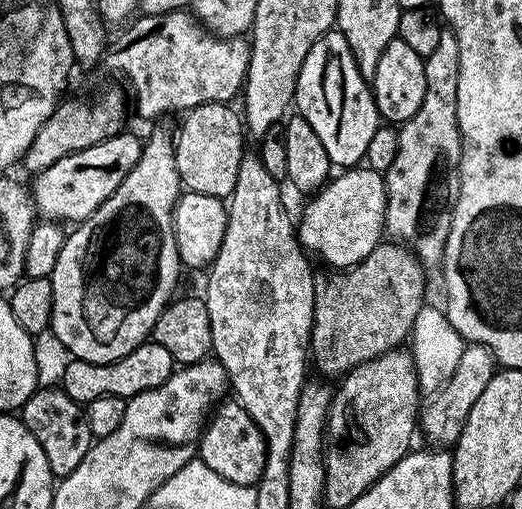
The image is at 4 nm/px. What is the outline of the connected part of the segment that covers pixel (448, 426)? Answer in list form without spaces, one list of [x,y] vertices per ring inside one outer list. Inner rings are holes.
[[[469,344],[465,349],[463,358],[459,358],[459,366],[455,374],[443,385],[438,392],[432,393],[428,397],[427,403],[419,412],[419,428],[425,431],[426,441],[437,446],[452,446],[456,444],[463,426],[467,422],[467,414],[475,406],[479,394],[483,394],[483,389],[487,387],[487,382],[491,382],[495,371],[495,361],[493,355],[481,344]]]

